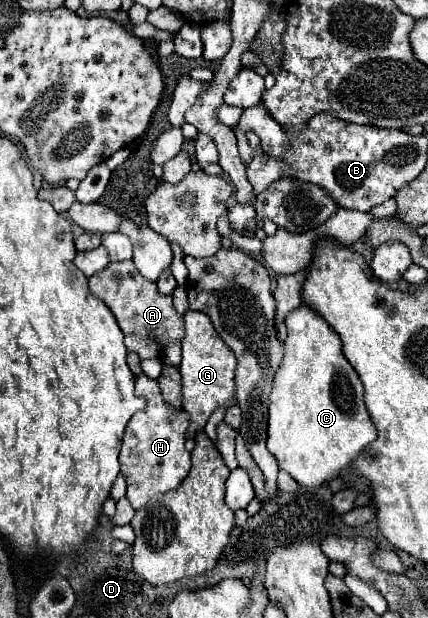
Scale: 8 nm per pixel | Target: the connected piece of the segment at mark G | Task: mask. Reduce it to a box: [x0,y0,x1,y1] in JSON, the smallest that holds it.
[181,311,237,431]

